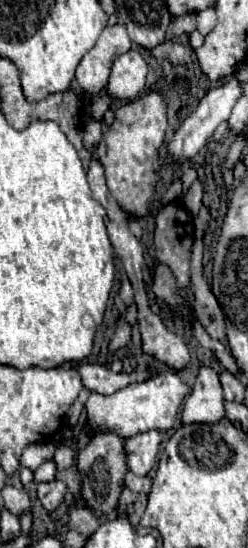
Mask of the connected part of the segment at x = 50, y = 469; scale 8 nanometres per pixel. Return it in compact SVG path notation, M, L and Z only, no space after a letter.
M52 460L44 462L42 466L38 466L38 468L34 470L34 480L36 480L36 482L50 482L50 480L54 480L54 478L56 478L56 464L54 464Z

